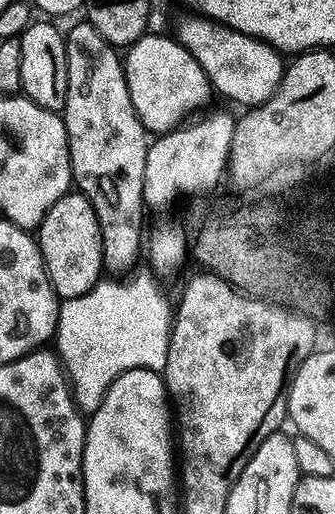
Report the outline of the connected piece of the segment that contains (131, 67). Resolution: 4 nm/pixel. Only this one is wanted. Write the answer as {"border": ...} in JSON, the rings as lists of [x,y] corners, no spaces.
{"border":[[[147,35],[140,38],[125,54],[124,64],[132,103],[143,126],[151,134],[174,132],[187,119],[205,110],[212,98],[210,80],[208,75],[204,75],[204,67],[200,67],[194,56],[173,36]]]}

